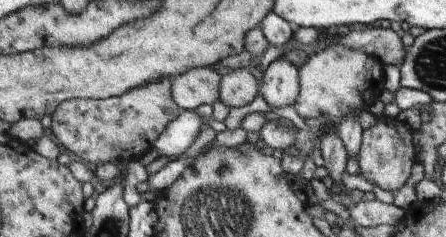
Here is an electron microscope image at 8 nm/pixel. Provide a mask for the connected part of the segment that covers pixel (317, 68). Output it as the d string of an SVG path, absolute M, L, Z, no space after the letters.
M341 43L335 46L329 46L321 52L315 53L307 64L301 66L300 80L301 92L295 104L295 110L301 117L315 118L322 114L330 118L343 118L349 113L355 113L359 110L367 110L369 106L373 106L381 92L381 84L385 82L383 76L383 67L381 61L377 60L373 55L363 52L361 49L346 47Z

